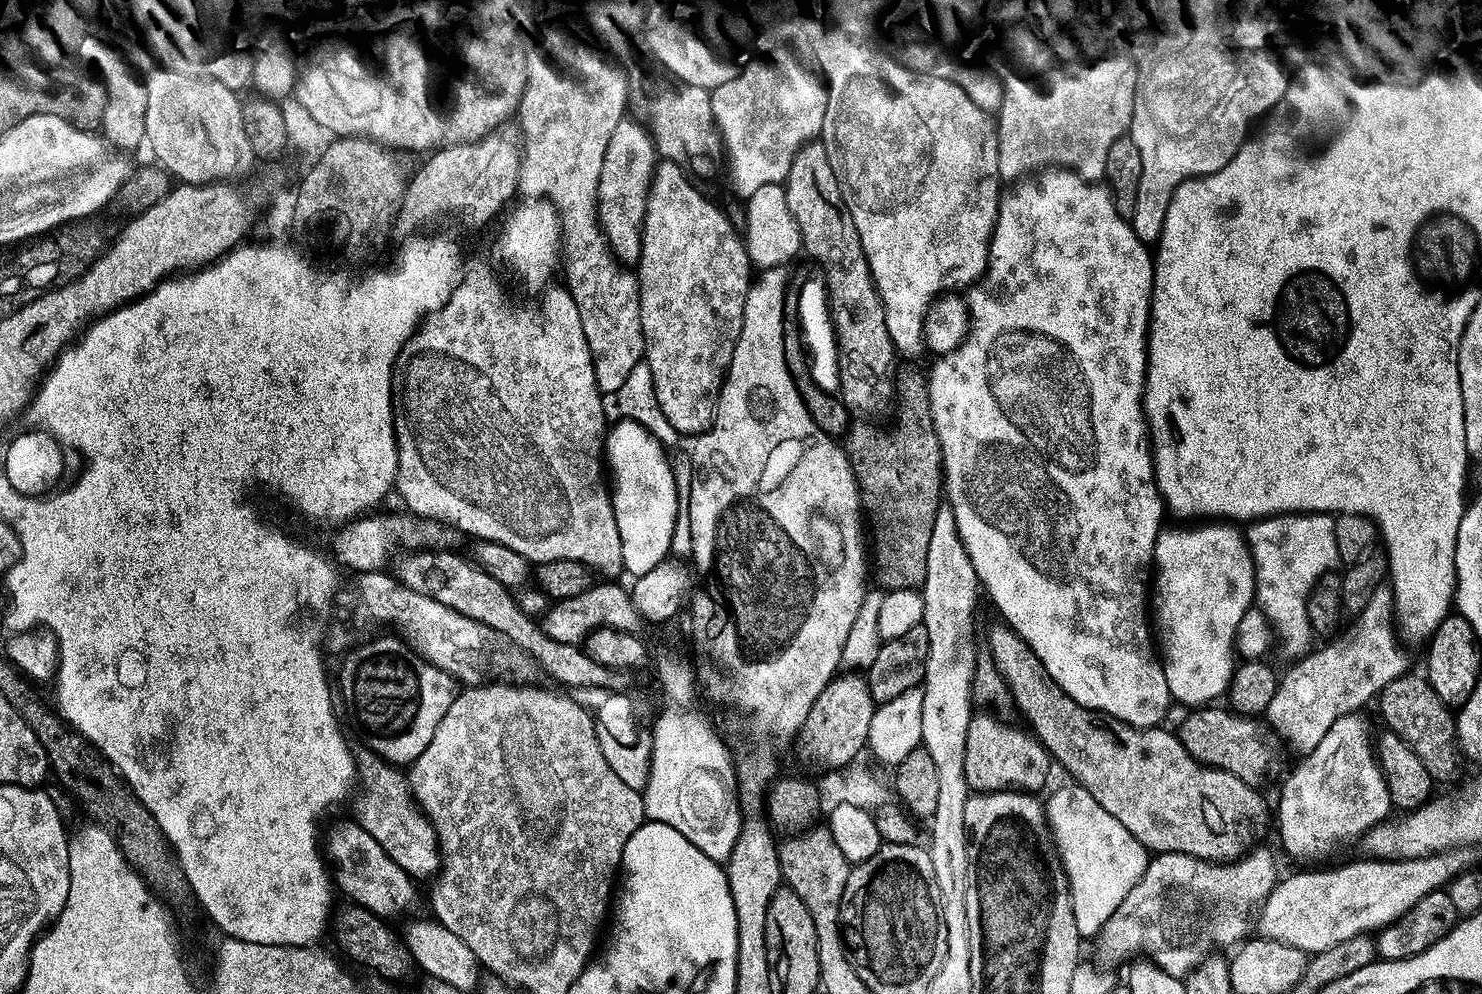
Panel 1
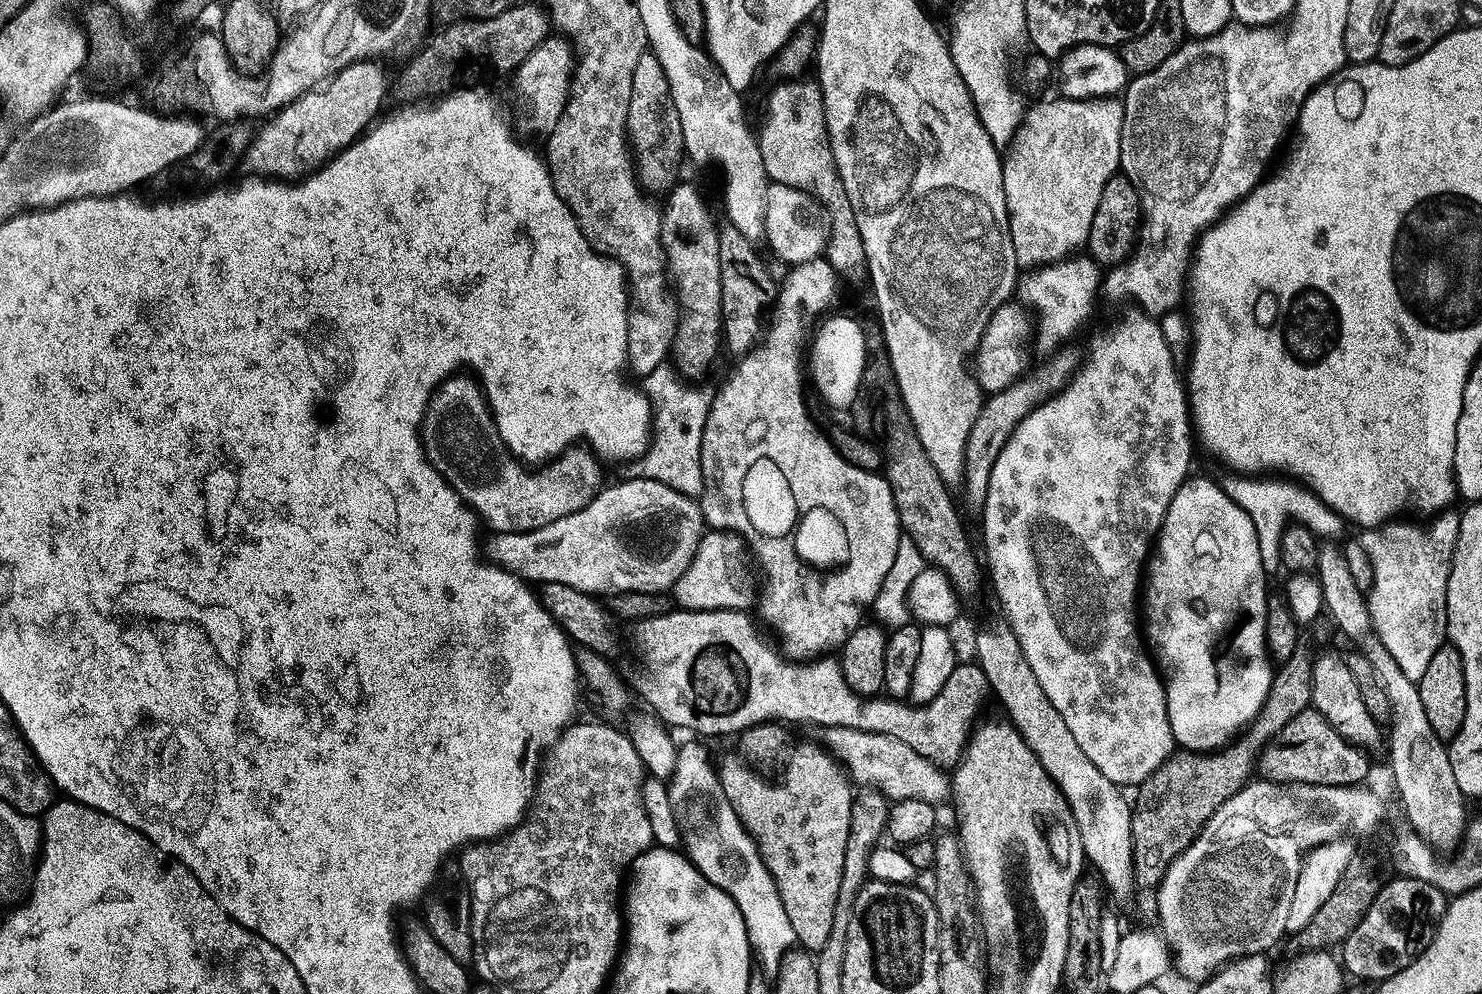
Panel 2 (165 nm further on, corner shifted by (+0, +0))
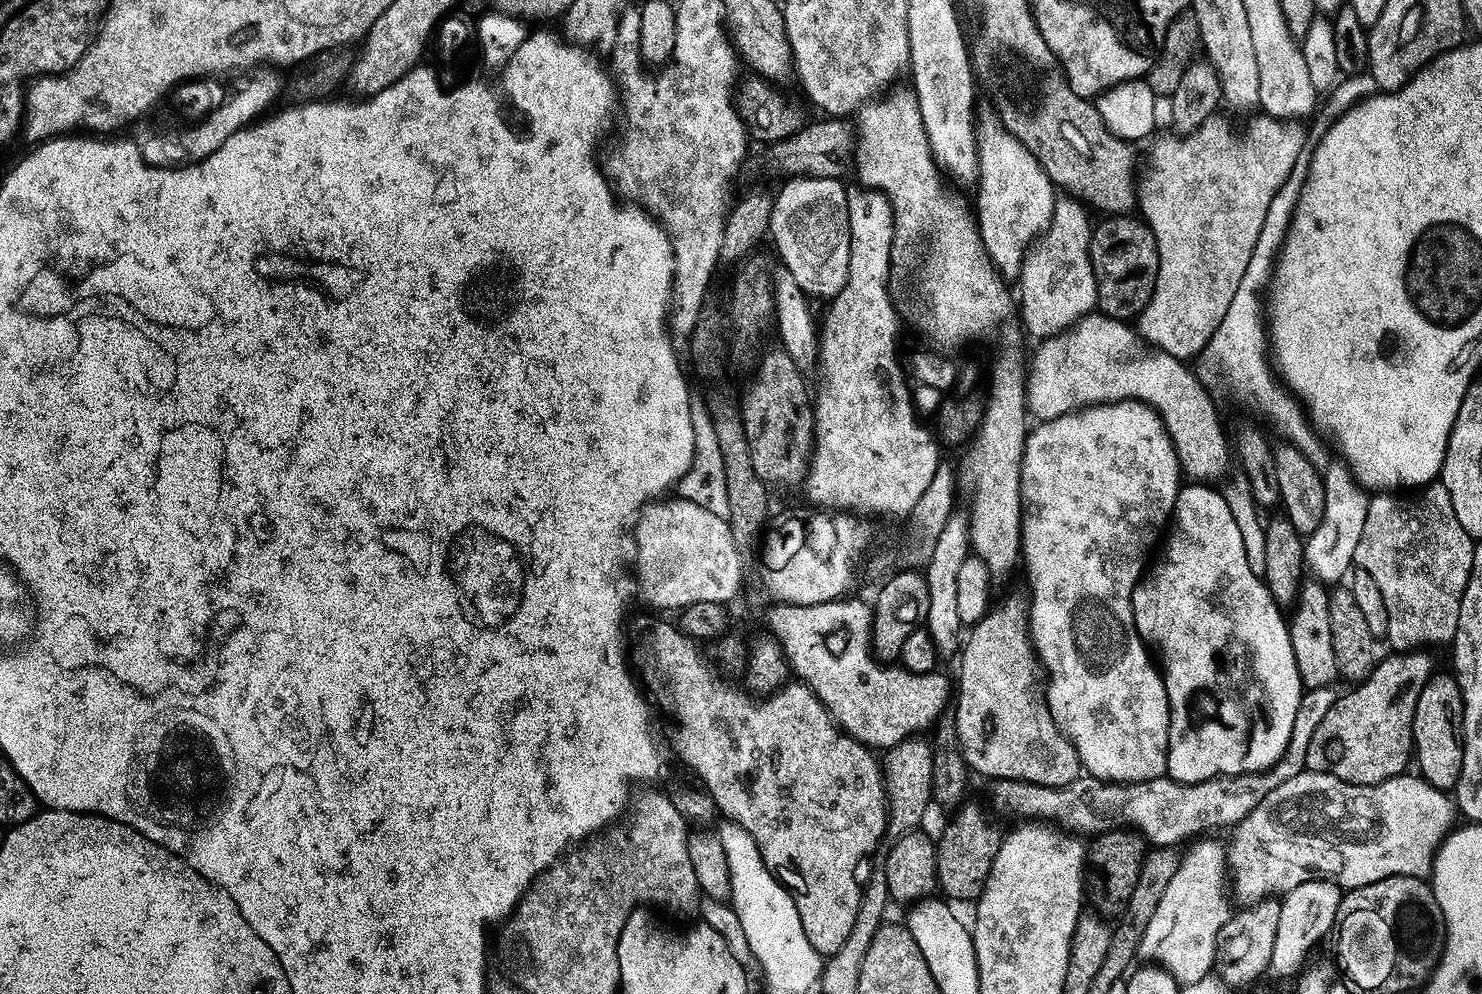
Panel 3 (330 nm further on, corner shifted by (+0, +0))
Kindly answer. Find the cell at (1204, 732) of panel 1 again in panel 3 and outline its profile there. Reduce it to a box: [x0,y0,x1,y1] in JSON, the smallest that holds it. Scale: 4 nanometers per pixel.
[1305,651,1434,784]

